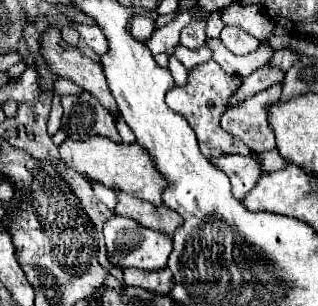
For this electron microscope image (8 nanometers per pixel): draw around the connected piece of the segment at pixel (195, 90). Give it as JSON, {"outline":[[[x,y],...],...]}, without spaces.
{"outline":[[[209,60],[188,72],[188,80],[186,80],[186,84],[182,88],[168,90],[168,106],[188,120],[188,124],[192,126],[192,130],[196,132],[200,142],[206,140],[212,148],[218,148],[222,152],[248,156],[248,152],[250,152],[248,146],[244,146],[244,142],[240,142],[238,138],[230,136],[228,132],[224,132],[220,128],[220,116],[226,110],[228,100],[230,100],[230,96],[234,94],[234,90],[238,86],[240,86],[240,80],[228,78],[218,63]]]}

